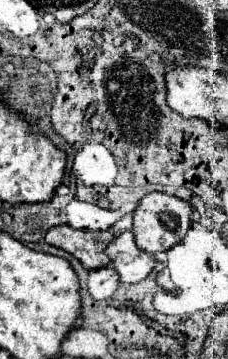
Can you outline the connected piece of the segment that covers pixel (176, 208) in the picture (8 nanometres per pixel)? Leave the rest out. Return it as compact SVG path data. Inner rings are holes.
M152 192L148 194L146 198L142 198L138 202L138 208L134 212L134 242L136 246L140 246L140 250L148 252L148 254L158 254L158 252L166 252L170 250L174 244L178 244L192 220L190 220L190 214L192 214L192 206L176 196L170 196L170 194L162 194L162 192Z

